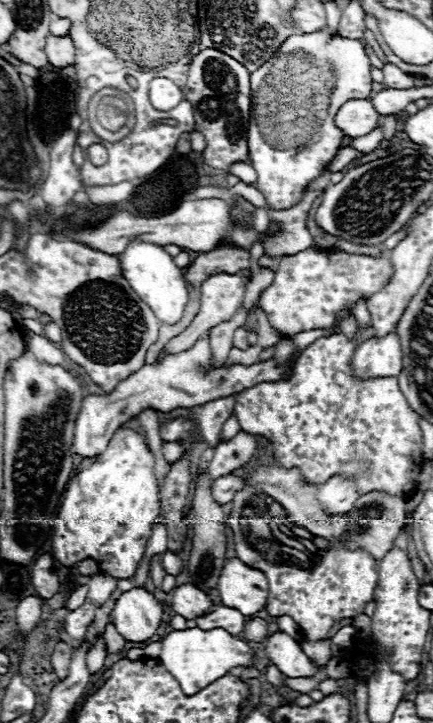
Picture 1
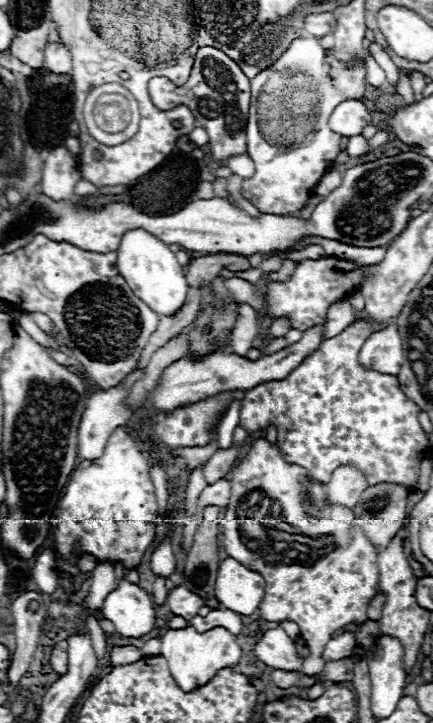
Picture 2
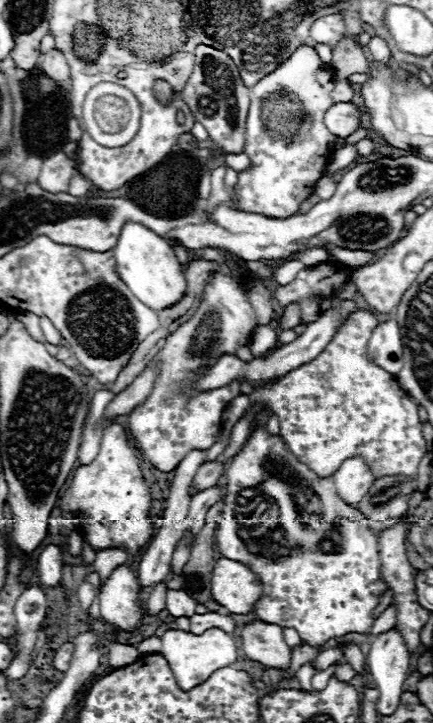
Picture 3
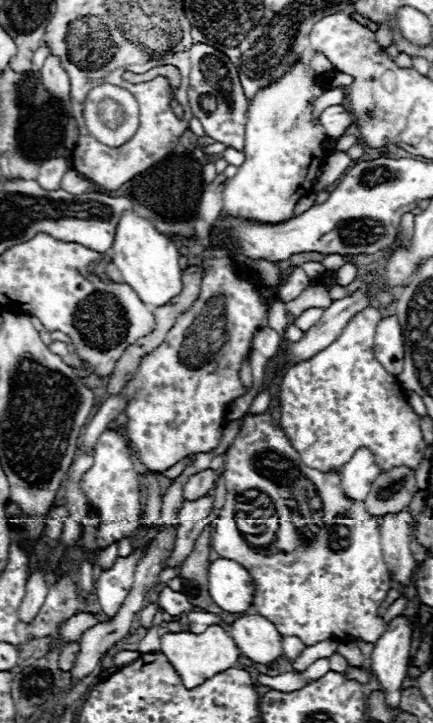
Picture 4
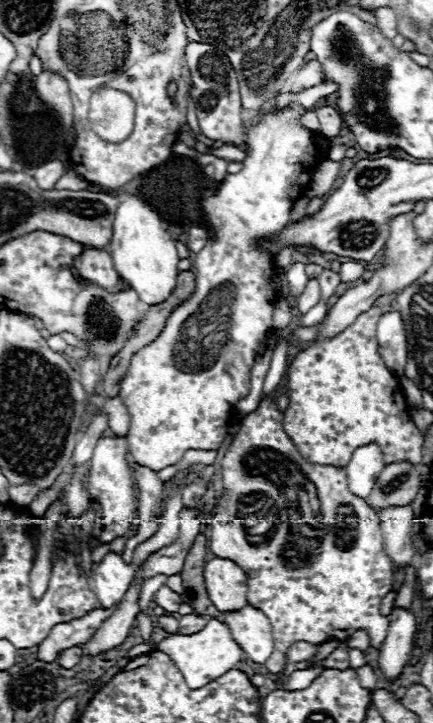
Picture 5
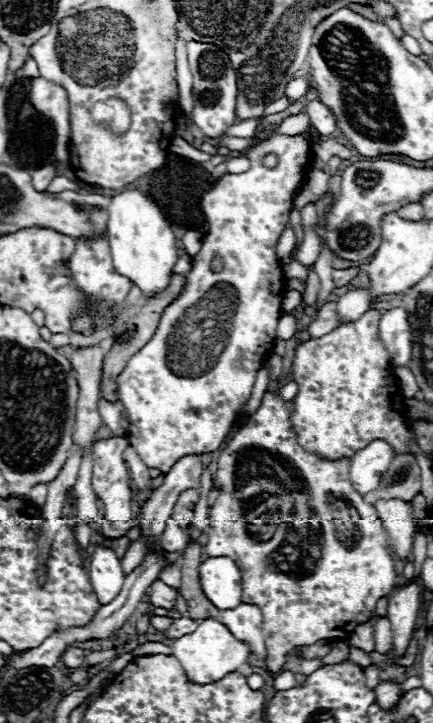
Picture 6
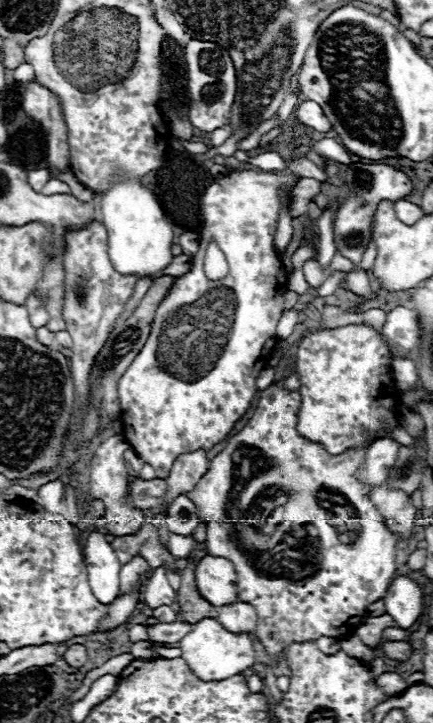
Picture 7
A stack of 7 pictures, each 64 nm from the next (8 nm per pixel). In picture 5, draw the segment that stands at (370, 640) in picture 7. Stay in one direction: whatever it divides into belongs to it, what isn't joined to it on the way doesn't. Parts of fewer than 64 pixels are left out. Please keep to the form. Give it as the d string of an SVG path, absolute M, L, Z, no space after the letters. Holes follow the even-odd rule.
M360 630L360 632L352 634L352 636L346 640L346 644L348 644L348 646L354 646L354 648L358 648L358 650L366 650L366 648L370 646L370 640L368 640L368 634Z

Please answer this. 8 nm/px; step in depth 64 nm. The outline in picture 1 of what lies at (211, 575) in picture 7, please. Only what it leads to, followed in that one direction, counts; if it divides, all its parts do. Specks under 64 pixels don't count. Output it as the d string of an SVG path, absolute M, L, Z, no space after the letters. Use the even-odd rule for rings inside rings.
M238 558L226 560L226 566L218 580L220 602L224 606L236 608L246 616L254 616L264 610L268 600L268 580L266 576Z

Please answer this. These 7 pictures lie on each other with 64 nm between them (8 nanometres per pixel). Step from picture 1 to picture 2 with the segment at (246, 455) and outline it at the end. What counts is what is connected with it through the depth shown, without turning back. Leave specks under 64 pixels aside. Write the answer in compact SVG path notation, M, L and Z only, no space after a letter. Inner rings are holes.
M240 444L240 446L230 446L230 448L226 448L226 450L216 450L214 454L212 454L212 458L208 460L208 464L206 464L206 468L204 468L204 478L206 478L206 482L210 484L210 482L216 482L218 478L224 478L234 466L236 466L236 462L244 456L244 452L246 452L246 446L244 444Z

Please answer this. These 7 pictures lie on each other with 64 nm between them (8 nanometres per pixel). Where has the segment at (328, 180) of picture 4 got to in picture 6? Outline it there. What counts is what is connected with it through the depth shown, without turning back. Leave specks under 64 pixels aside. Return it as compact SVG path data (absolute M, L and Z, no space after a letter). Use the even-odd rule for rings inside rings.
M314 168L306 176L302 190L298 190L298 194L294 196L294 208L304 208L306 204L320 200L328 192L328 180L330 180L328 172Z

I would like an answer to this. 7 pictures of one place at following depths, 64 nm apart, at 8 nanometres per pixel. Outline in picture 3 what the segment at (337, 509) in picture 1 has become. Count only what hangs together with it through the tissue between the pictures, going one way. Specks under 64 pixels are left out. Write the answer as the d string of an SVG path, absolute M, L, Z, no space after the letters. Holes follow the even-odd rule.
M350 458L346 460L336 472L334 472L334 486L336 494L350 506L358 504L366 490L372 486L374 476L370 474L370 468L362 462L362 458Z

